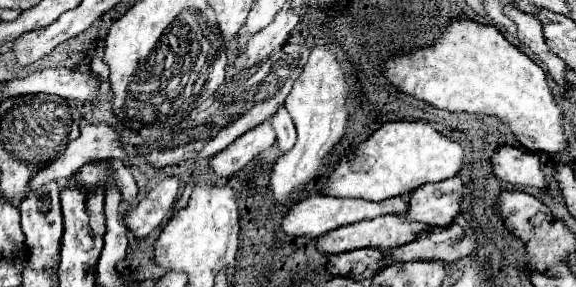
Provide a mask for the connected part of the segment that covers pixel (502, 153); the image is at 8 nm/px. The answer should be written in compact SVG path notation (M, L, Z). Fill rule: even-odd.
M504 145L492 155L492 163L494 163L494 175L500 177L502 181L508 181L512 185L546 189L540 157L534 153Z

